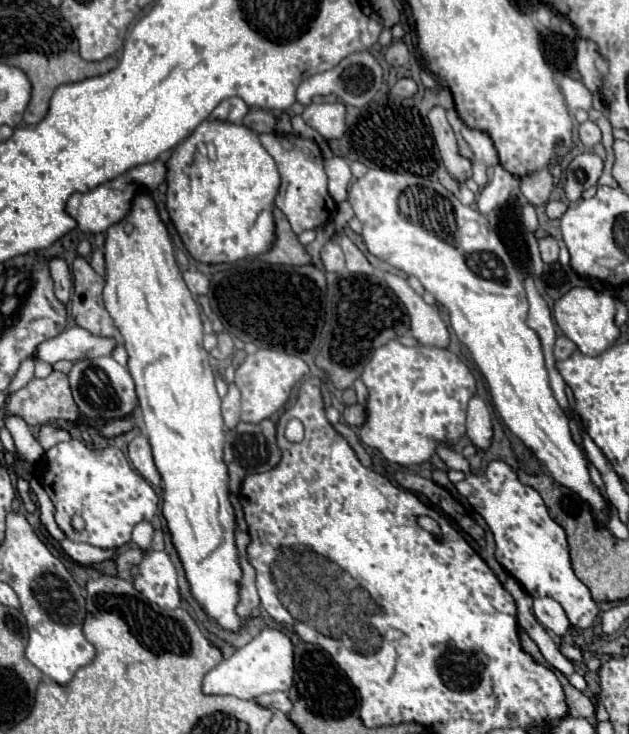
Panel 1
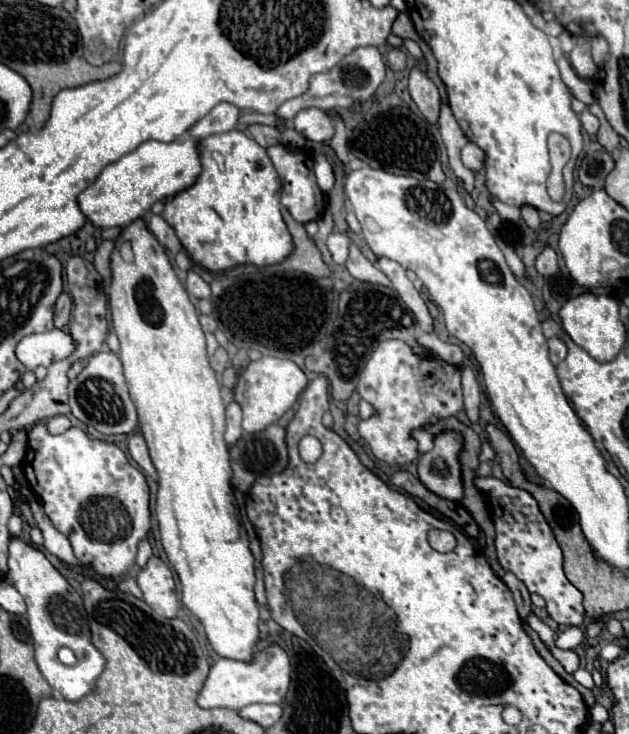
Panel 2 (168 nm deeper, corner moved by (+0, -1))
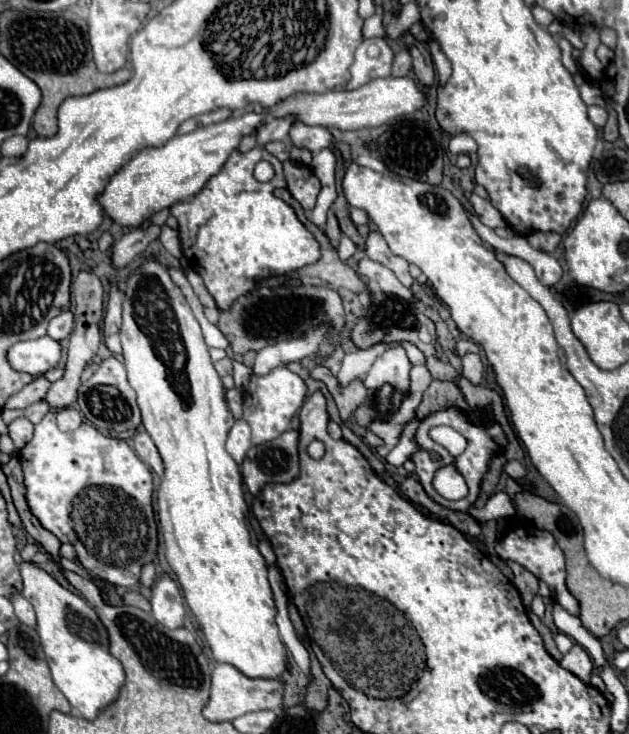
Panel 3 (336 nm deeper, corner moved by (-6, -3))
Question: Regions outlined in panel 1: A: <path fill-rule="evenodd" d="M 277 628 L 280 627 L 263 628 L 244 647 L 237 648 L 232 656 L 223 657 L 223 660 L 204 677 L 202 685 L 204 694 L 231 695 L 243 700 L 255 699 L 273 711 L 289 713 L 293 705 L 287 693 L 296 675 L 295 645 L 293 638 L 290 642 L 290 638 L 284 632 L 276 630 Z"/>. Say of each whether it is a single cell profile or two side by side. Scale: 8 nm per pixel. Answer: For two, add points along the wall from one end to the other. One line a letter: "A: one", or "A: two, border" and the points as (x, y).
A: two, border (286, 693), (280, 690), (264, 692), (255, 699)

